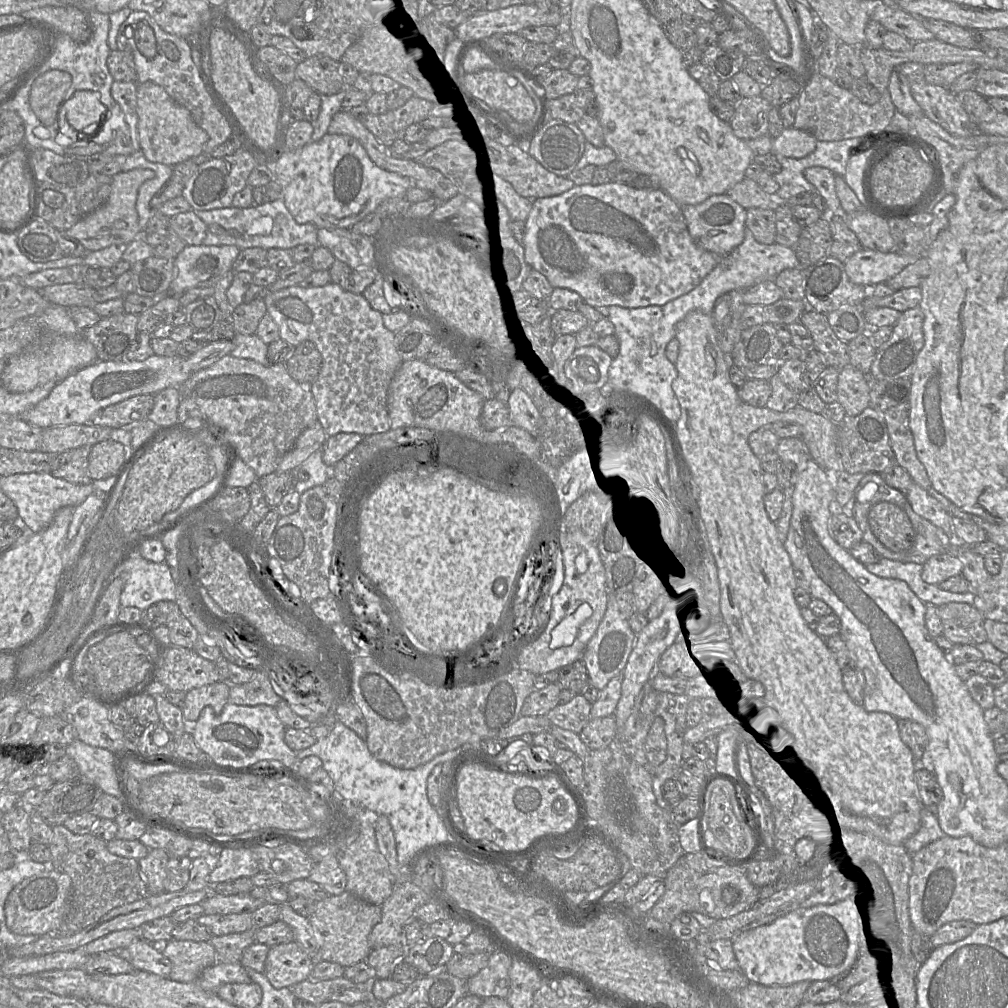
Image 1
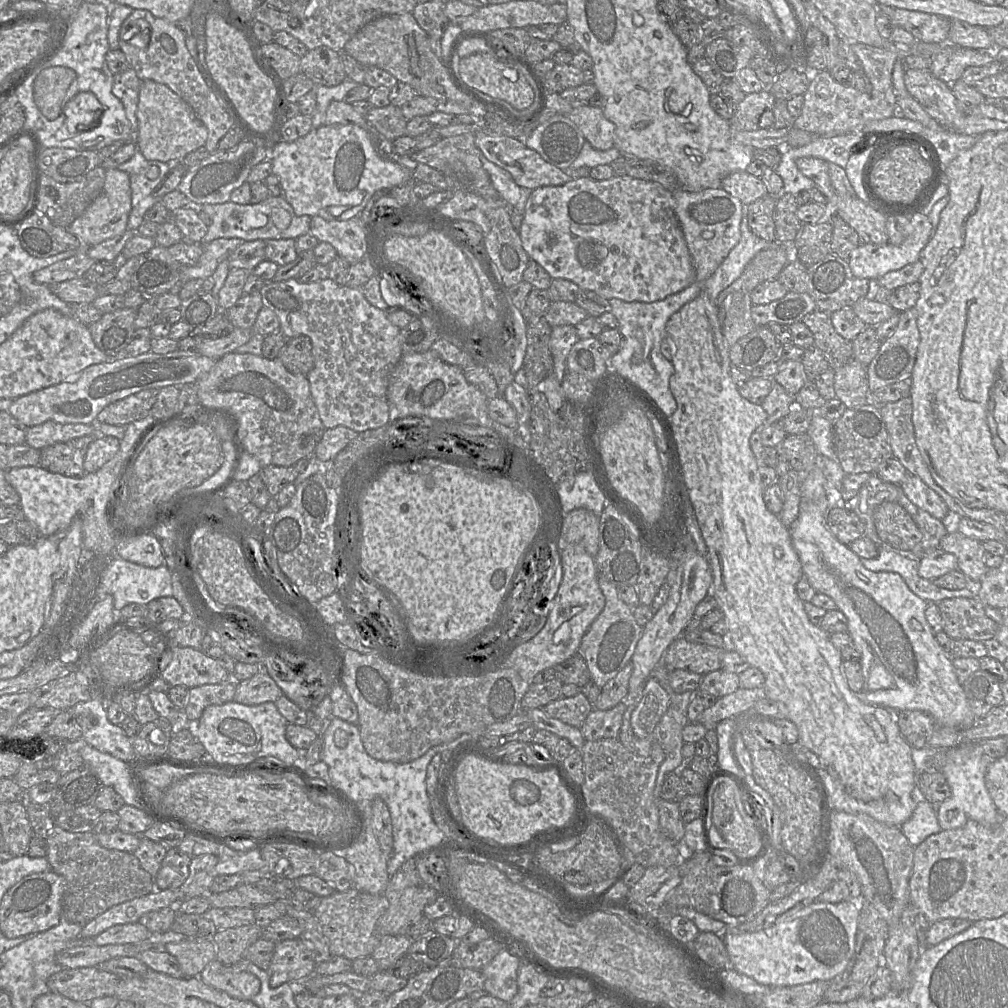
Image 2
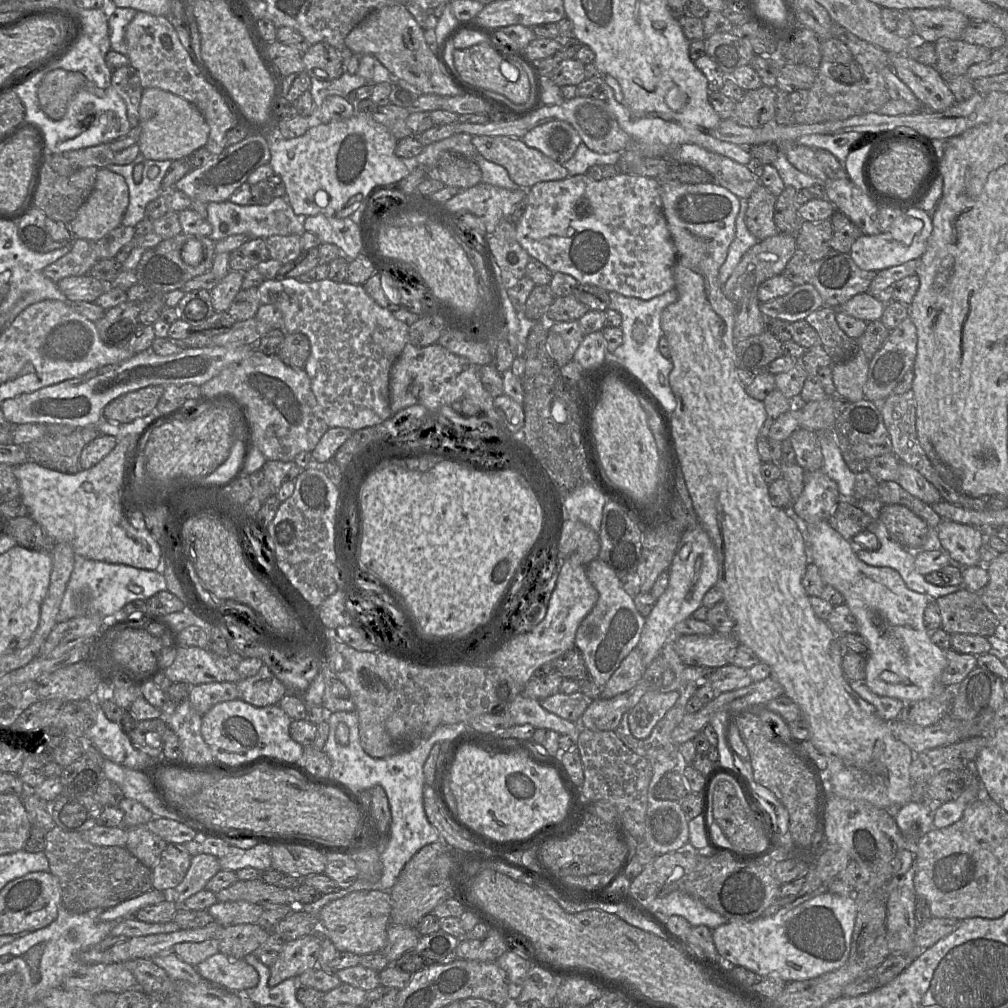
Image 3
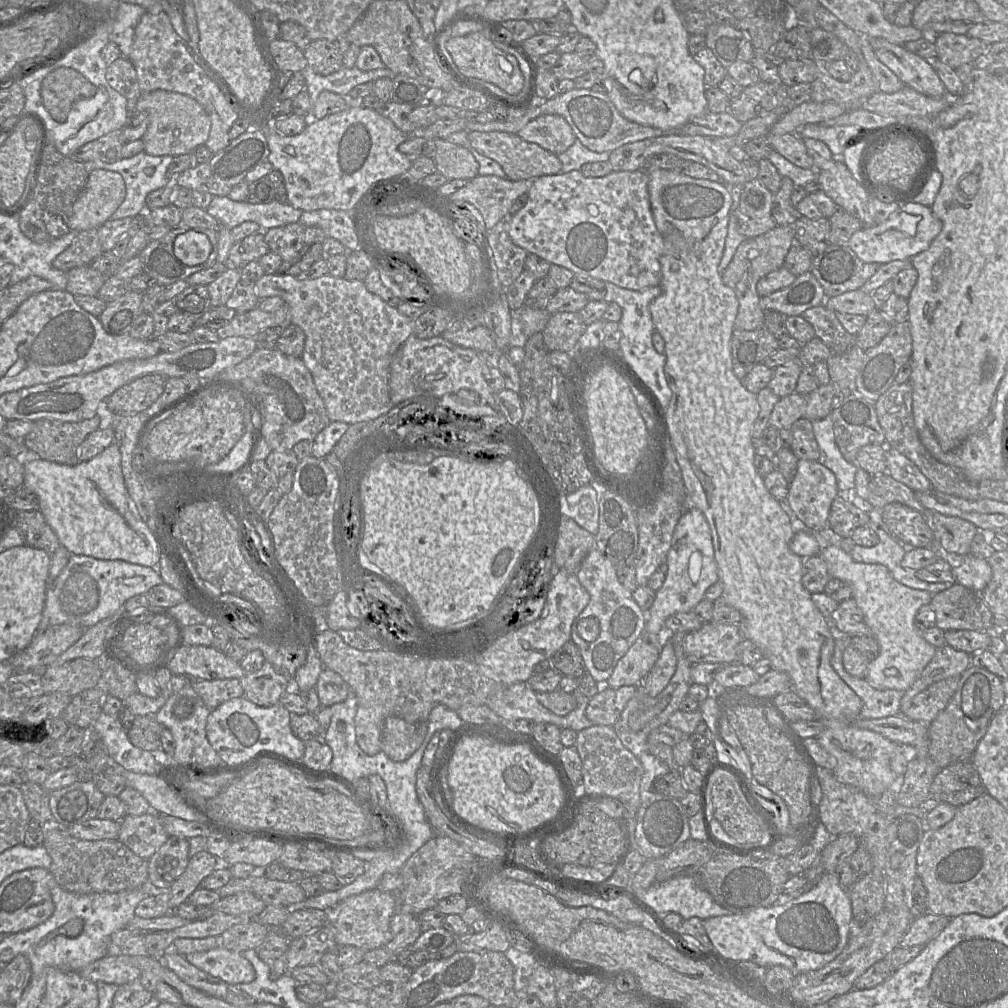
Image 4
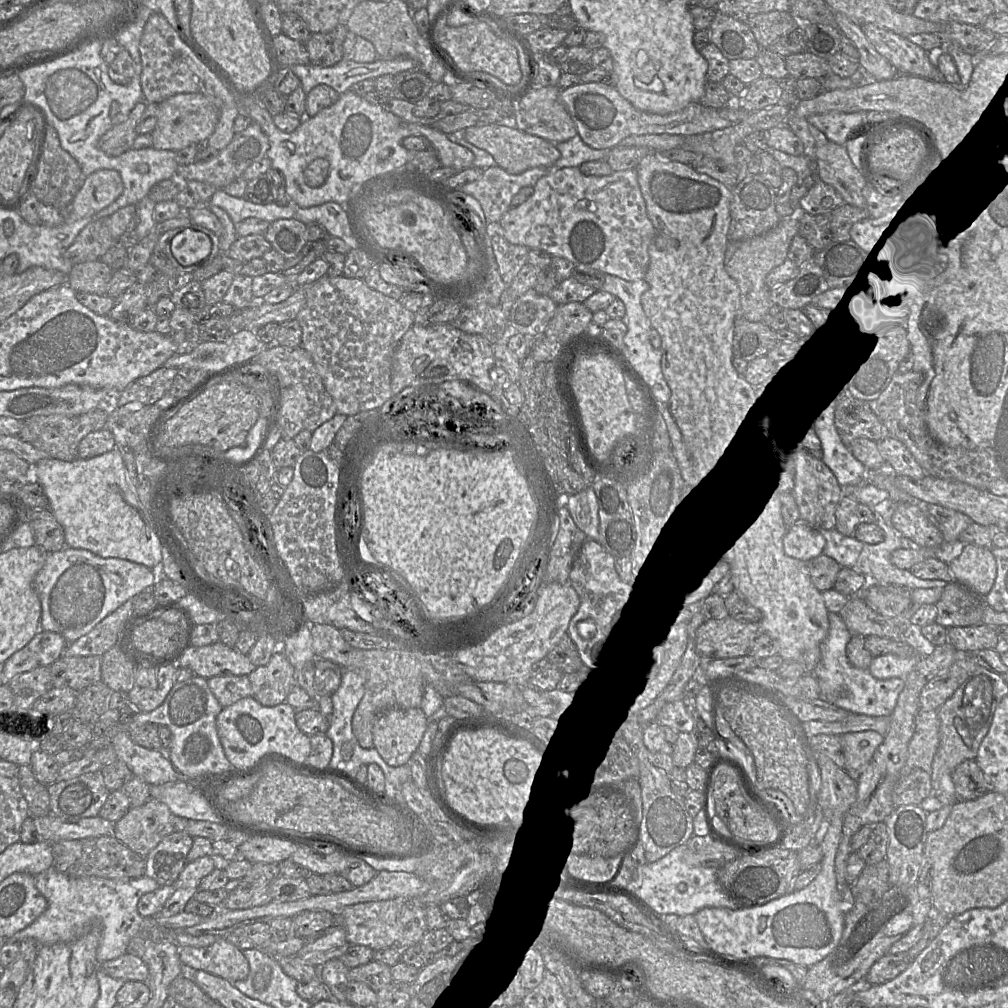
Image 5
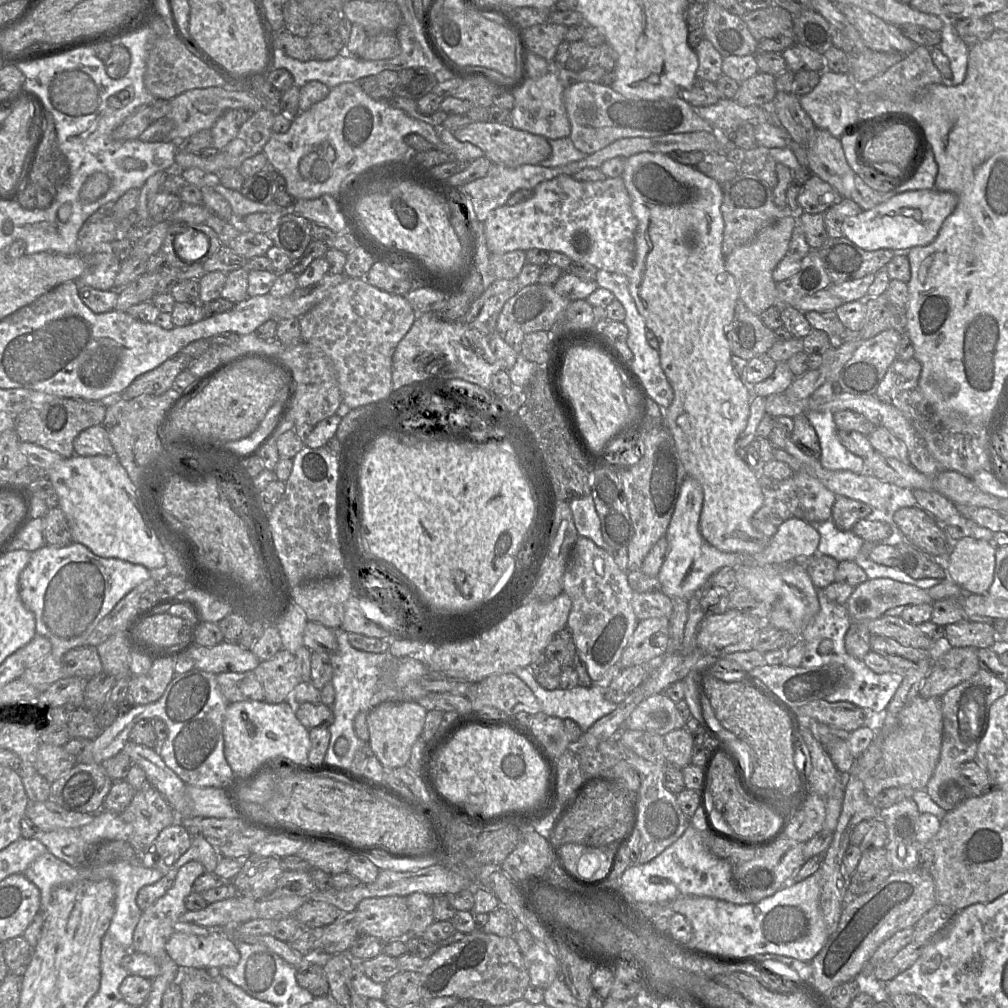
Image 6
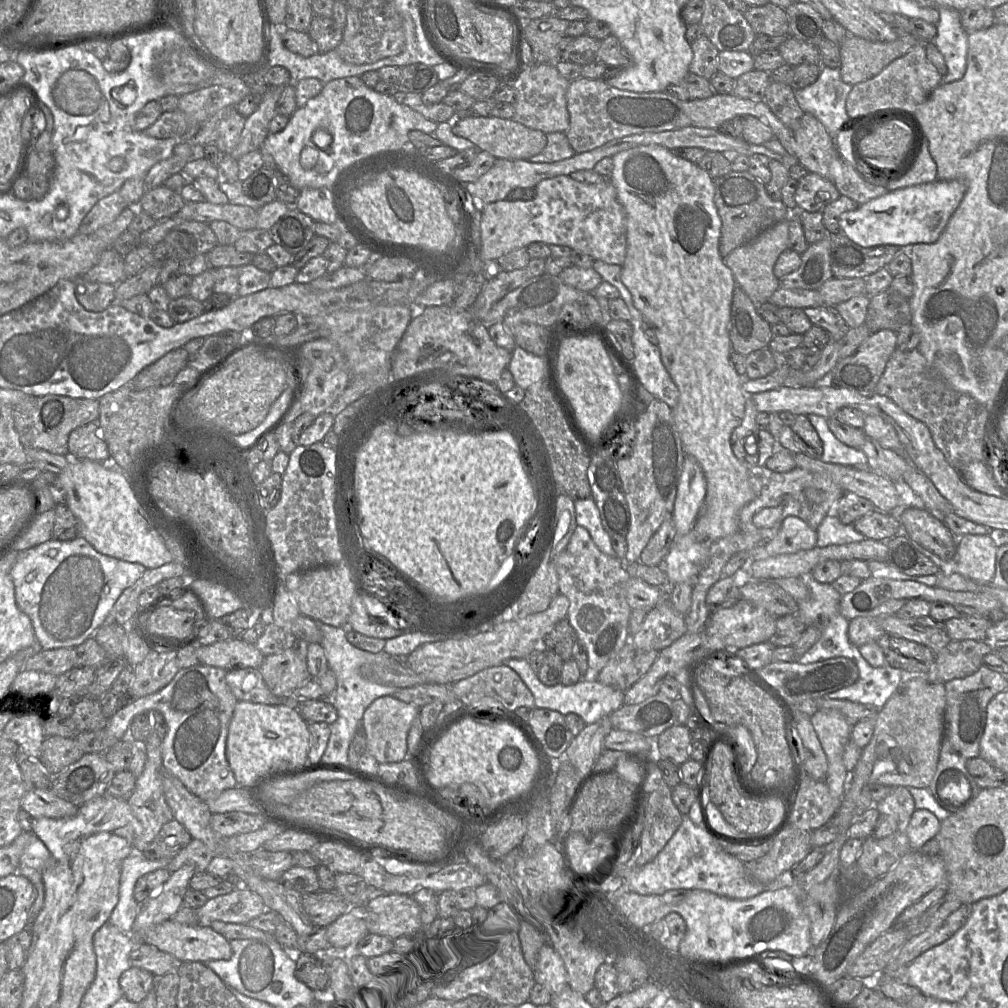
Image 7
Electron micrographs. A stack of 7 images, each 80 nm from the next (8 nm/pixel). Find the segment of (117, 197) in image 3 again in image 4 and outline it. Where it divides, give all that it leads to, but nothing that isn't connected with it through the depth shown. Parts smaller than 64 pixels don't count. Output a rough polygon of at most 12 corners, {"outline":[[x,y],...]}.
{"outline":[[90,172],[67,225],[99,229],[126,197],[123,177]]}

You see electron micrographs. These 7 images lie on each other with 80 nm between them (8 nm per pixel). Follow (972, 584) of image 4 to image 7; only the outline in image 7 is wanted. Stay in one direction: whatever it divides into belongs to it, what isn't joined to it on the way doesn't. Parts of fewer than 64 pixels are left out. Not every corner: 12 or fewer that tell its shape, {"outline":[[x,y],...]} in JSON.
{"outline":[[958,537],[953,571],[979,584],[995,575],[997,540]]}

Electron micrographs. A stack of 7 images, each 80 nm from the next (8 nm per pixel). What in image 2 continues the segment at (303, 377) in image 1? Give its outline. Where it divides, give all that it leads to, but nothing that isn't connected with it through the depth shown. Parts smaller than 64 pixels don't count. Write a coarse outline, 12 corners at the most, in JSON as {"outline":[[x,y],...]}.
{"outline":[[288,339],[279,358],[289,372],[314,367],[311,339]]}

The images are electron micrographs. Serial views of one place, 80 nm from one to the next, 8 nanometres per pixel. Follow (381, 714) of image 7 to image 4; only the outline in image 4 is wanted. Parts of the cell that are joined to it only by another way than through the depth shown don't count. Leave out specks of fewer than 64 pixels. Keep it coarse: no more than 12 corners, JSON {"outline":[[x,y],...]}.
{"outline":[[390,716],[381,751],[392,761],[408,759],[422,744],[427,721]]}

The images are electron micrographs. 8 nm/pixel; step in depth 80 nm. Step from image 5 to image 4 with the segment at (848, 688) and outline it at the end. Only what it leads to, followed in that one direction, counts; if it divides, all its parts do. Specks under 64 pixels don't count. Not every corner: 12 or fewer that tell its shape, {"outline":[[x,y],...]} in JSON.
{"outline":[[836,634],[831,665],[860,697],[860,717],[901,713],[904,692],[877,690],[843,665],[848,637]]}

